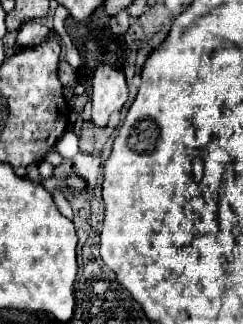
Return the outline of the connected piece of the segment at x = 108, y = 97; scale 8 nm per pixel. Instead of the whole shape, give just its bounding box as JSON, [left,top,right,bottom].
[91,65,129,127]

